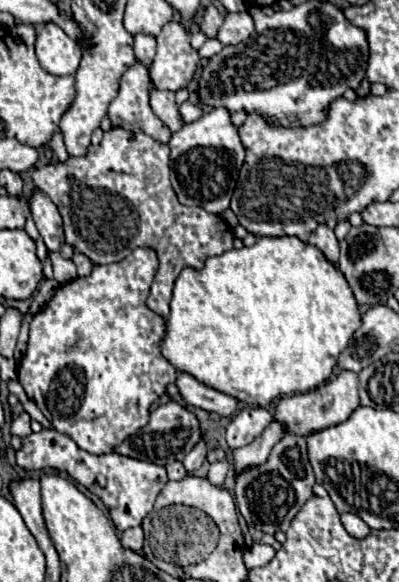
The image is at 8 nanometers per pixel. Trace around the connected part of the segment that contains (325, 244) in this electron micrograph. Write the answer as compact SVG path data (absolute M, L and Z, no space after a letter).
M327 224L317 226L317 230L309 236L309 244L317 246L325 254L327 260L337 264L337 260L339 260L339 242L337 242L333 230Z

